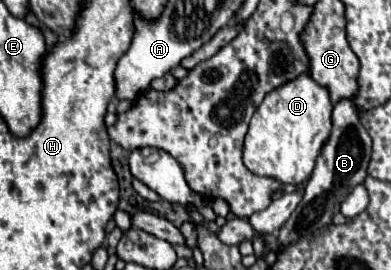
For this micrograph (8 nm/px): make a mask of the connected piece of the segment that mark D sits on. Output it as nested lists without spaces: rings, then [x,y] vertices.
[[[308,74],[272,90],[252,116],[244,142],[244,164],[250,172],[274,178],[280,184],[300,186],[312,174],[316,156],[332,130],[332,102],[326,88],[318,86]]]

